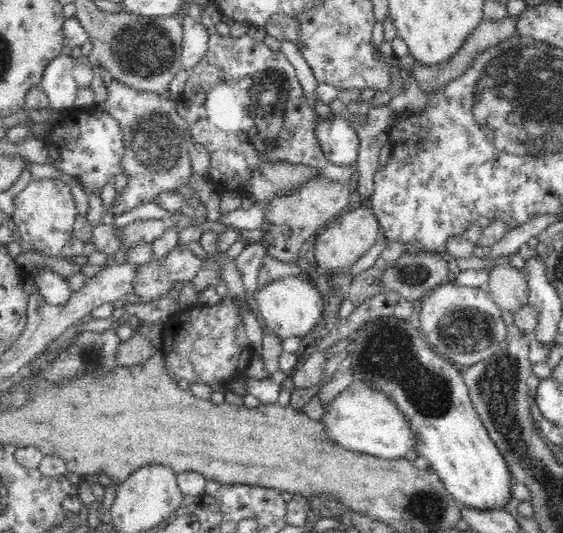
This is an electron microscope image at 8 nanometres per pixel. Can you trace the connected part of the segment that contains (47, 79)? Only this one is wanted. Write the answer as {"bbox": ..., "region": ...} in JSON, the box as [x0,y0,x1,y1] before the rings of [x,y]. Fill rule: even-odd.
{"bbox":[40,55,80,113],"region":[[[59,55],[44,68],[40,84],[53,110],[63,110],[67,113],[72,111],[71,105],[77,97],[77,89],[80,88],[74,76],[74,65],[71,56]]]}

